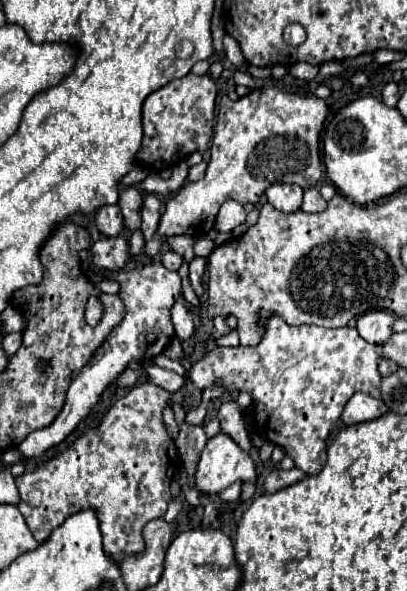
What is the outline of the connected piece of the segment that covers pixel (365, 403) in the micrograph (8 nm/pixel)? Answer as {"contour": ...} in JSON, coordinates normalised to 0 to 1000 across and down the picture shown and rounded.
{"contour":[[[880,663],[855,677],[855,684],[840,697],[840,714],[850,721],[865,721],[865,717],[880,717],[880,714],[904,714],[904,711],[919,711],[919,707],[934,707],[948,697],[953,697],[953,690],[939,677],[924,677],[909,667]]]}

